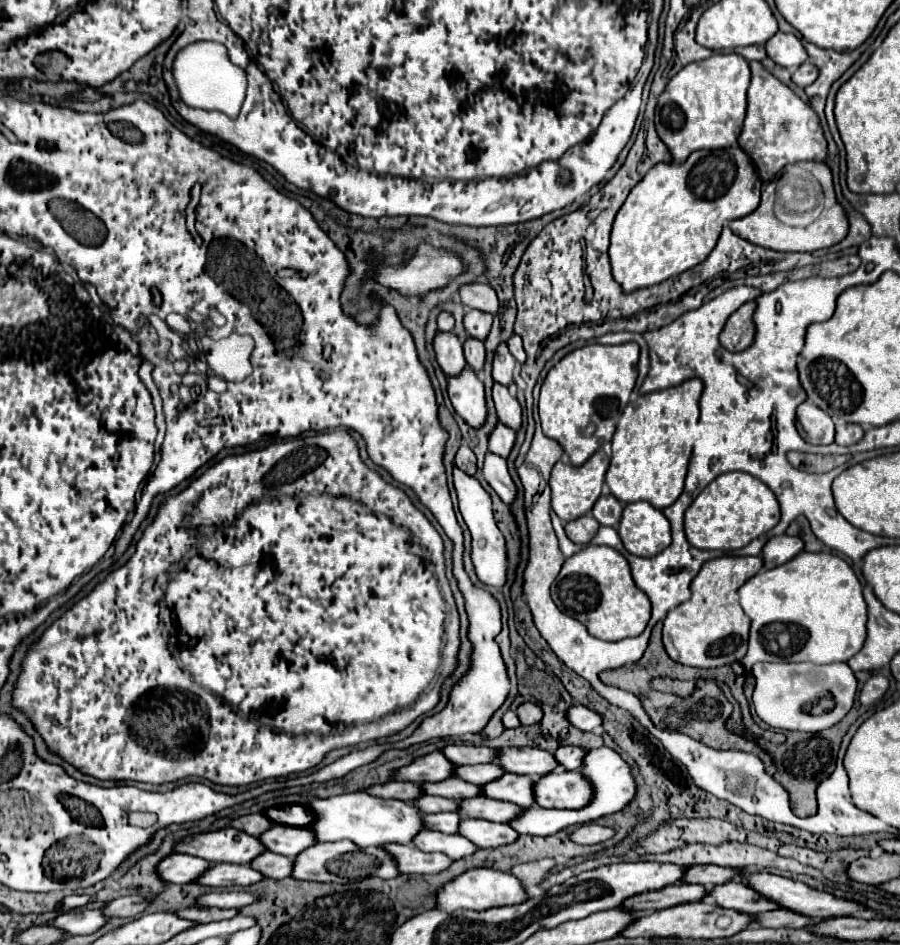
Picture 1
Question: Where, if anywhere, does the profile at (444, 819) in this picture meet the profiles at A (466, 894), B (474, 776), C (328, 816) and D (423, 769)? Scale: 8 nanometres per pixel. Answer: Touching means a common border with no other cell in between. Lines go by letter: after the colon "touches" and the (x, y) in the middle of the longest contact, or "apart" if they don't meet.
A: apart
B: apart
C: touches (422, 821)
D: apart

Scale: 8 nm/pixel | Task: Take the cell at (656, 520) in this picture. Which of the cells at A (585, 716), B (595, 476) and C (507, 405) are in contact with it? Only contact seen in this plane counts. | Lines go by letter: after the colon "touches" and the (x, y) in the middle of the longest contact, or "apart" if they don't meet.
A: apart
B: apart
C: apart

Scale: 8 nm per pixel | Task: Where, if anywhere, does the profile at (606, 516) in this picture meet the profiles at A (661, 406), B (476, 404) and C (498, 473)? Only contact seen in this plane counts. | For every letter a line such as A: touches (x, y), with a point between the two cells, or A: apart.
A: touches (616, 499)
B: apart
C: apart

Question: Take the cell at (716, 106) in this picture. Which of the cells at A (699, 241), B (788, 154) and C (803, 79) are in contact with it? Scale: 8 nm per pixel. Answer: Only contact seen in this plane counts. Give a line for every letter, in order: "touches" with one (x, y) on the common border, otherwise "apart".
A: touches (704, 149)
B: touches (745, 103)
C: apart

